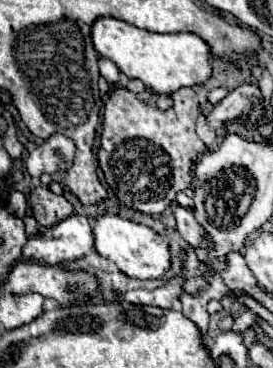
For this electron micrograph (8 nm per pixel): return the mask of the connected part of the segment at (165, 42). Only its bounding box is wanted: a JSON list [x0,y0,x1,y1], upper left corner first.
[92,17,212,95]

